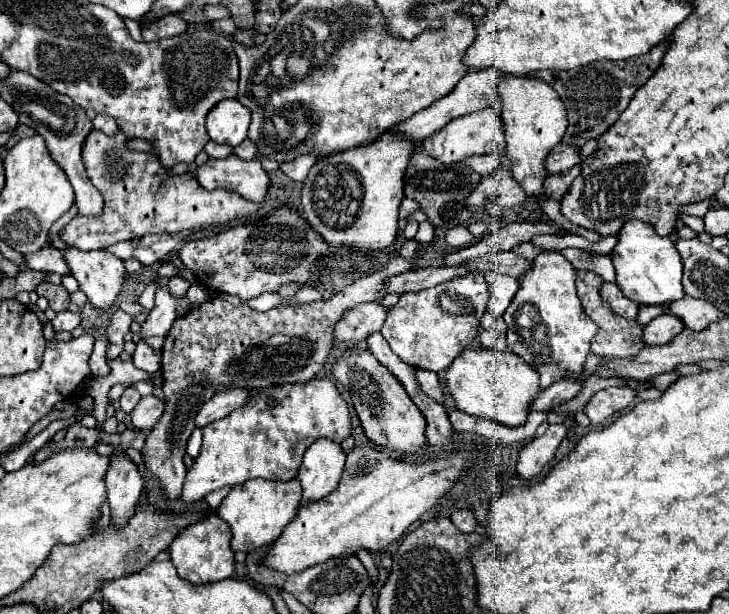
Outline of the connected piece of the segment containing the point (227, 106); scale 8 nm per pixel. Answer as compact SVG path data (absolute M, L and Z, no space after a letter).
M236 98L222 100L218 106L210 110L206 118L210 140L214 140L216 144L228 144L232 148L246 140L248 126L250 126L250 110Z

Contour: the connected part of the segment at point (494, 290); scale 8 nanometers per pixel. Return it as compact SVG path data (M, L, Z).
M486 272L486 282L490 288L490 312L494 314L494 318L500 318L506 310L506 306L510 306L514 294L518 292L518 280L502 274L502 272Z

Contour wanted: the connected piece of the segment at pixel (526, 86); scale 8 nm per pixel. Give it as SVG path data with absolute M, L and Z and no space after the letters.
M506 74L500 84L496 86L496 98L498 102L492 107L498 110L502 122L504 122L504 136L506 136L506 156L512 162L514 174L522 184L526 184L528 196L542 196L542 160L546 160L548 152L562 140L568 120L566 120L566 108L554 88L550 84L530 78L530 76L514 76Z

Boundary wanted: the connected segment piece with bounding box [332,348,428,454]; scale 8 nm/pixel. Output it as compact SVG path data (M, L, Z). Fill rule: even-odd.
M348 348L332 364L332 374L350 392L362 428L374 444L390 446L398 454L418 454L420 446L428 442L424 436L424 416L414 406L400 380L396 380L396 376L390 374L390 370L384 368L368 348Z

